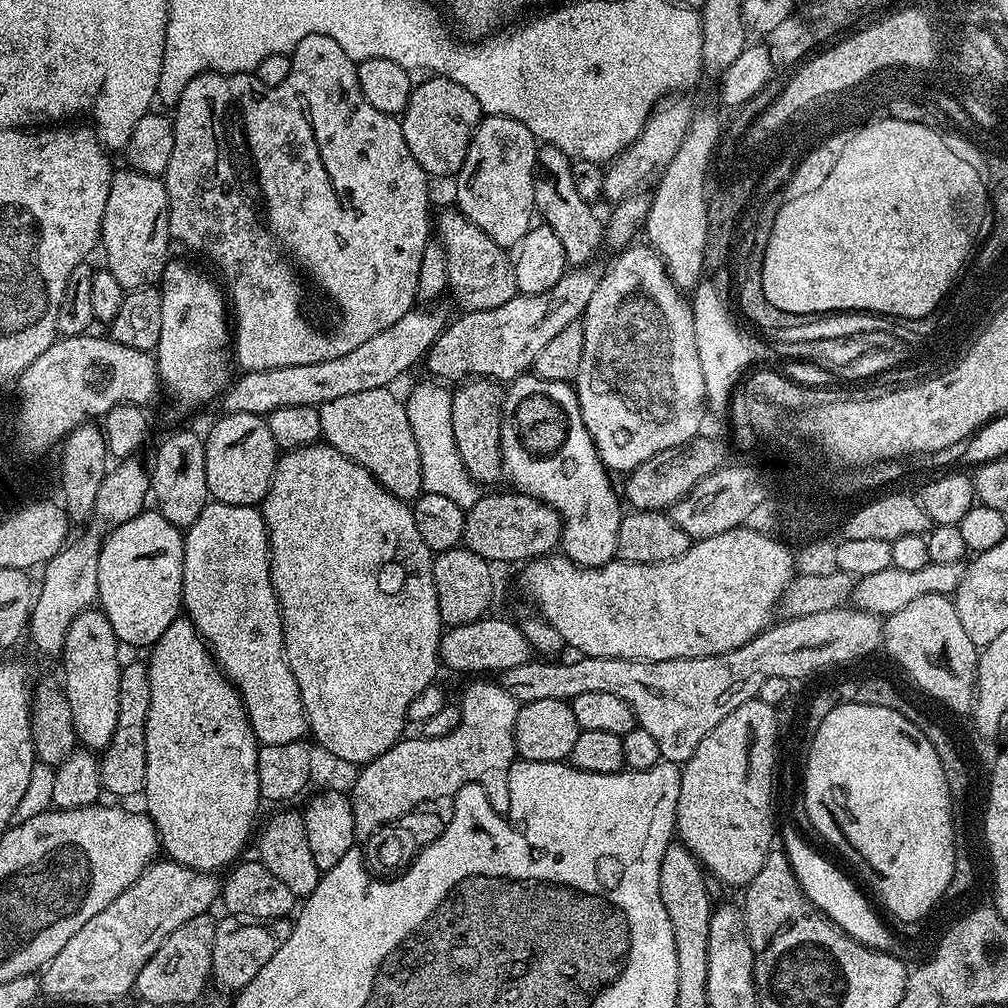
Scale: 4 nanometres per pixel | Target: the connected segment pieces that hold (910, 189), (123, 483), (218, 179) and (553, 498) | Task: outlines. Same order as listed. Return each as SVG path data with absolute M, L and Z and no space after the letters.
M877 124L870 126L868 132L854 134L848 138L848 143L840 149L838 162L823 173L824 181L817 188L796 196L793 200L783 201L776 212L776 220L770 234L768 244L765 246L765 258L761 270L762 290L778 310L795 313L853 313L876 312L885 317L900 317L914 319L926 316L937 311L940 299L952 288L956 275L964 268L968 260L968 253L973 253L977 247L976 235L980 227L985 227L986 211L990 206L990 188L976 177L976 172L971 171L960 162L960 156L952 156L952 148L942 146L934 133L927 132L921 127L910 127L909 124Z
M136 458L121 459L116 465L104 473L102 486L98 486L98 498L94 498L92 519L83 529L85 532L76 541L66 543L60 552L43 565L44 577L38 580L38 595L32 606L26 632L29 637L32 635L33 646L48 656L55 652L56 655L63 653L70 622L74 622L80 612L91 609L97 603L98 558L104 537L122 522L130 522L130 518L145 511L147 504L144 503L150 500L149 469L144 469Z
M310 34L298 42L291 53L292 65L286 82L278 86L266 86L254 74L246 72L200 72L190 82L174 105L172 125L174 126L174 151L170 162L162 173L168 195L168 235L173 241L181 240L192 252L201 252L213 260L224 275L223 287L230 301L230 312L234 317L234 360L241 364L244 372L270 370L282 366L306 366L310 362L326 362L338 358L338 354L350 354L350 350L362 346L366 338L374 338L386 326L394 326L402 314L412 311L417 303L418 270L422 267L422 250L430 243L430 216L428 220L428 183L430 177L418 166L410 146L404 148L320 148L318 134L316 142L310 134L302 112L308 106L300 106L298 92L310 96L310 88L318 86L324 94L324 86L330 86L338 96L352 96L358 100L360 79L356 73L357 61L351 60L326 34Z
M535 374L517 376L511 381L504 393L500 449L504 451L507 479L512 479L521 493L548 504L563 520L563 555L569 556L575 564L581 564L584 568L600 568L617 559L622 500L619 495L616 497L618 488L612 485L613 477L601 462L594 442L582 422L576 390L569 381L554 382Z

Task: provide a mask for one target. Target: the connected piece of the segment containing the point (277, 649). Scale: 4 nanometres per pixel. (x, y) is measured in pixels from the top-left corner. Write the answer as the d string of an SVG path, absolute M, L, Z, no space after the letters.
M208 502L194 523L184 532L184 565L182 566L182 608L187 619L196 627L204 643L208 645L213 656L224 670L225 676L232 681L233 686L240 692L244 703L244 709L248 715L250 726L254 730L257 741L261 745L281 744L282 742L294 742L304 740L309 735L308 716L302 706L302 694L298 690L298 682L294 682L294 674L284 657L284 627L282 626L282 614L280 603L276 597L276 591L272 585L272 551L268 548L268 527L264 521L263 511L256 506L230 506L229 504L217 504Z

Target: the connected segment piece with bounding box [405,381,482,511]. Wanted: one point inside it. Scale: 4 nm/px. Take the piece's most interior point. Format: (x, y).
(428, 407)

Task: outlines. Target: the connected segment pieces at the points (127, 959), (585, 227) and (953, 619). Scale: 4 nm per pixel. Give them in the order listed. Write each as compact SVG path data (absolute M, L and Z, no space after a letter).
M167 858L149 864L148 869L143 872L125 892L118 894L118 898L114 898L114 902L110 902L110 906L106 906L106 910L102 910L102 914L94 914L94 918L90 918L90 922L86 922L86 926L82 926L82 930L78 930L78 934L74 934L74 938L70 938L70 942L66 942L66 946L62 946L62 950L58 950L56 957L42 969L40 987L43 995L45 997L47 995L73 996L76 1000L116 1000L119 996L126 995L127 992L131 993L133 989L135 989L136 979L142 970L142 966L146 966L146 962L150 962L150 958L156 953L158 946L162 946L162 942L166 942L166 938L170 934L174 934L174 930L178 930L178 926L182 926L182 922L190 922L190 918L198 918L199 916L205 915L205 913L211 909L208 907L210 907L215 900L217 903L222 888L216 879L217 877L211 872L199 872L193 868L176 864L173 860Z
M553 144L543 145L538 152L538 164L541 169L552 175L552 180L537 179L534 186L534 202L539 219L558 234L562 241L562 250L566 250L569 265L589 265L598 244L603 243L604 224L596 217L596 212L589 201L578 198L578 189L574 187L574 174L572 173L572 160L562 150Z
M922 594L922 598L914 598L914 602L909 602L908 605L902 606L902 610L898 610L894 615L887 617L883 621L884 639L882 641L883 651L888 651L888 656L896 664L901 664L908 671L908 676L925 692L928 696L933 696L936 700L941 700L946 707L952 712L971 713L973 703L976 699L976 662L978 659L978 649L974 642L970 642L970 634L966 634L966 629L962 627L962 621L958 619L958 610L955 603L949 597L942 594Z

